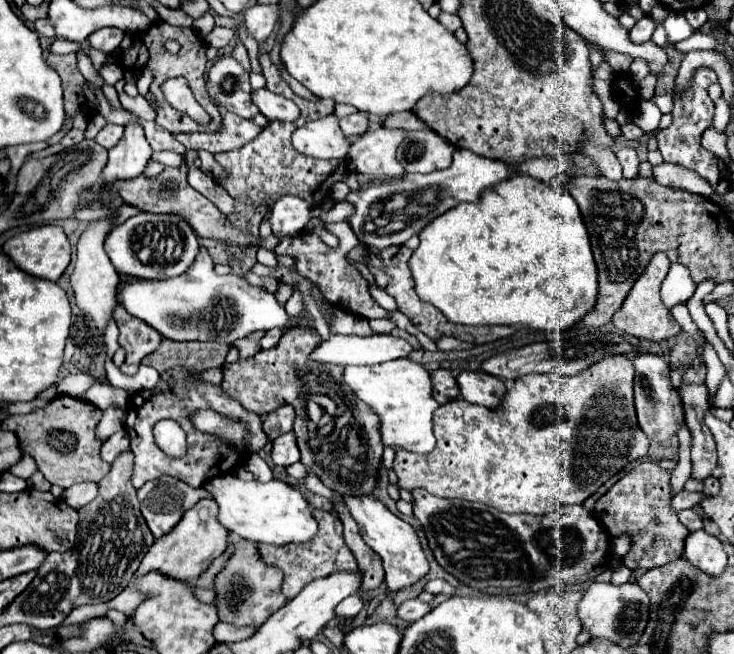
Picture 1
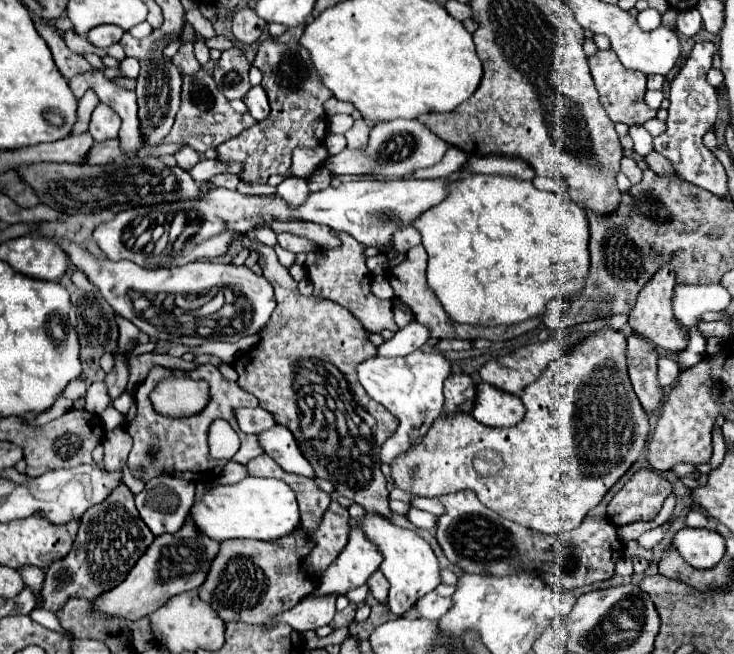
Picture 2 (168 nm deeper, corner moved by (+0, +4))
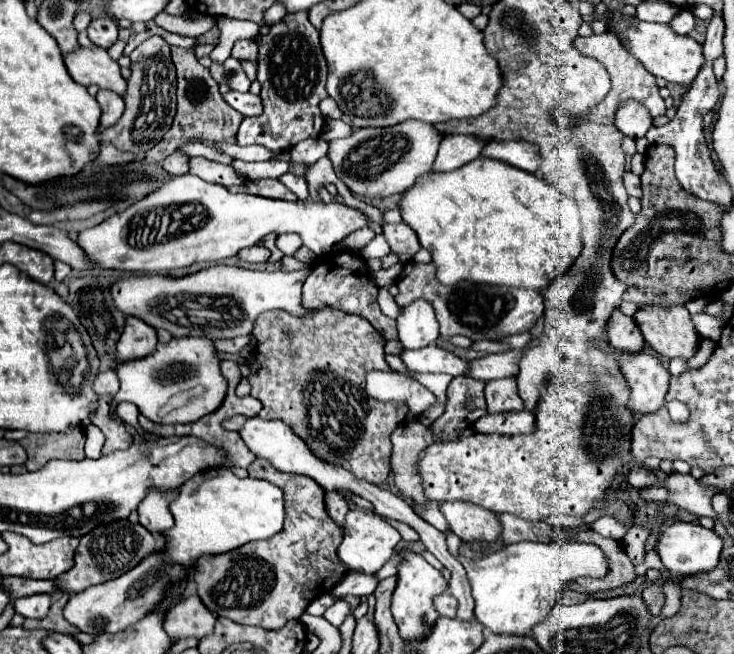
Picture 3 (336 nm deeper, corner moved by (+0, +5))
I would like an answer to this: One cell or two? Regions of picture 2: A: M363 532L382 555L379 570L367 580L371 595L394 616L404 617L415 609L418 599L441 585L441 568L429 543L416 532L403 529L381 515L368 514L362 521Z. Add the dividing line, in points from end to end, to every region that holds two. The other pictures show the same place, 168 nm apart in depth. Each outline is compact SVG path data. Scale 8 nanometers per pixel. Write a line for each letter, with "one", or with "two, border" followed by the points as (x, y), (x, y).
A: two, border (380, 569), (380, 572), (389, 584), (386, 600), (387, 606)

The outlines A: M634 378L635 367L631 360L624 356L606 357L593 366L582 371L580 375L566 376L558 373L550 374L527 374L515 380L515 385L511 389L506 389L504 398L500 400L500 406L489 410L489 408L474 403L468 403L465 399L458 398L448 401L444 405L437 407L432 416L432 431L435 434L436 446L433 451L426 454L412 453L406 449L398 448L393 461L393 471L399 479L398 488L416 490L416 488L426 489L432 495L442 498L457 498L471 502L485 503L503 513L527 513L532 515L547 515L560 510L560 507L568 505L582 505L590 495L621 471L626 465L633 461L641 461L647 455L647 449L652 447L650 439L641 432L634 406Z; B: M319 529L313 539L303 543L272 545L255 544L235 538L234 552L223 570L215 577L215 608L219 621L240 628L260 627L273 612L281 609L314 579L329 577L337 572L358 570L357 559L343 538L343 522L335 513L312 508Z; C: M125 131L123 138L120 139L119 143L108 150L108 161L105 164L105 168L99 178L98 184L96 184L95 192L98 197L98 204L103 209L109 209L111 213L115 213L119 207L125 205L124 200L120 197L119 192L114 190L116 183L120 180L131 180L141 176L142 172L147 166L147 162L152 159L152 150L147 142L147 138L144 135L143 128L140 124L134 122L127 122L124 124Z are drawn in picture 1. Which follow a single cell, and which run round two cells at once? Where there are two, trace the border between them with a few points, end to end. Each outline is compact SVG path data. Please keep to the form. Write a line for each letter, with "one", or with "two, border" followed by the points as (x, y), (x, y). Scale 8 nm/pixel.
A: one
B: two, border (256, 544), (256, 553), (259, 557), (281, 571), (279, 589), (287, 600)
C: one

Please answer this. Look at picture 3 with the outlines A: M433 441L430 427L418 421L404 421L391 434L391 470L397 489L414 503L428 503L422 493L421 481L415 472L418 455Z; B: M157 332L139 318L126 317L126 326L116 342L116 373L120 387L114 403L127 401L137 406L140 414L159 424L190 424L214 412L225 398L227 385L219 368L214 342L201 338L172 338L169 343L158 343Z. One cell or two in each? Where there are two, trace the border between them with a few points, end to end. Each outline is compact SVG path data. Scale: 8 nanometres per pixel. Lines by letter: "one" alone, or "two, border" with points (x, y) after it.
A: one
B: two, border (157, 342), (155, 349), (145, 357), (117, 364)

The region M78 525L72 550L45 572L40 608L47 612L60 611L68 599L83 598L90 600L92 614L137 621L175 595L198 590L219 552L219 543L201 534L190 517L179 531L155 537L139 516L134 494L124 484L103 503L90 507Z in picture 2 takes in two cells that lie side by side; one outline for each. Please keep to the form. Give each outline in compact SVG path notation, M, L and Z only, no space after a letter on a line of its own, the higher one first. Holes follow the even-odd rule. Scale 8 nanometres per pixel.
M124 484L118 485L103 503L90 507L78 525L72 550L63 559L50 564L45 572L40 608L47 612L60 611L68 599L92 600L117 587L155 539L139 516L134 494Z
M189 517L179 531L155 537L125 580L117 587L90 600L91 612L108 617L114 615L129 621L149 616L152 611L163 607L163 604L168 603L175 595L198 590L205 581L211 562L218 552L219 543L201 534Z

